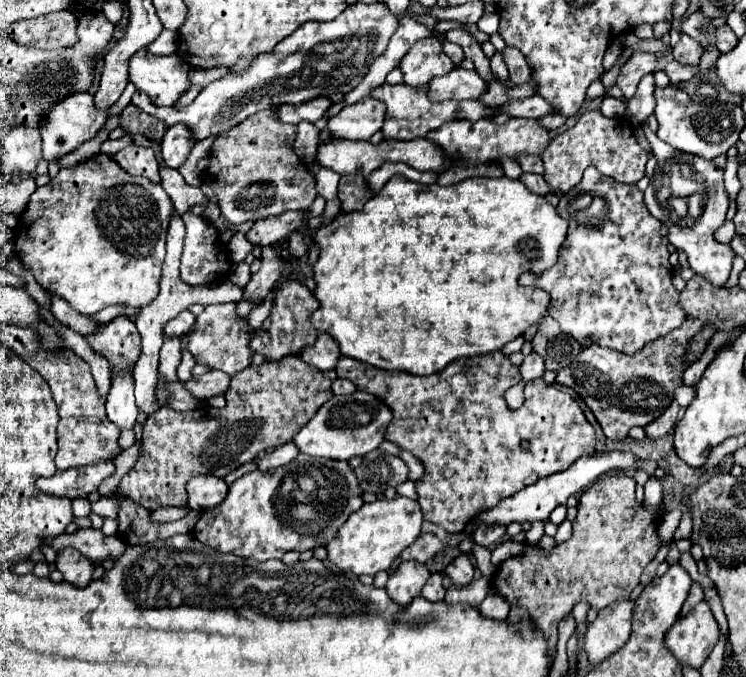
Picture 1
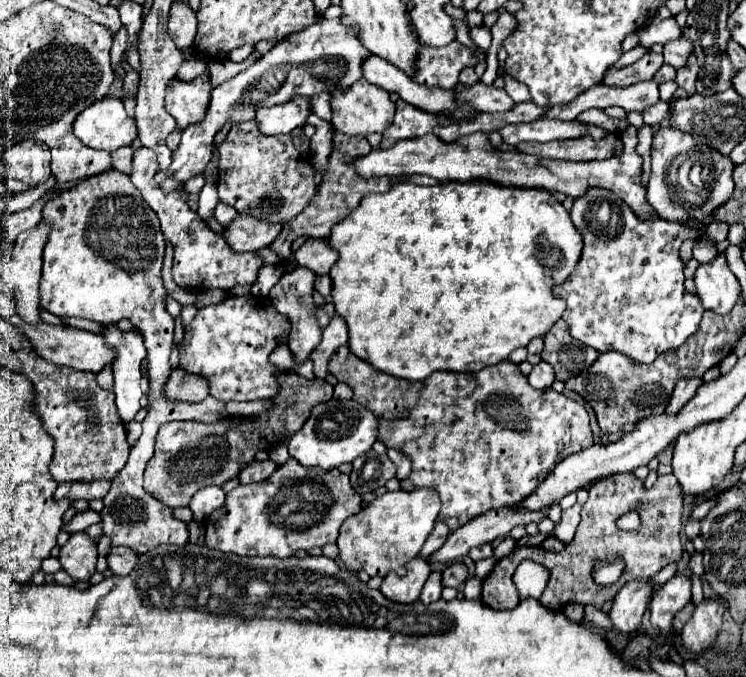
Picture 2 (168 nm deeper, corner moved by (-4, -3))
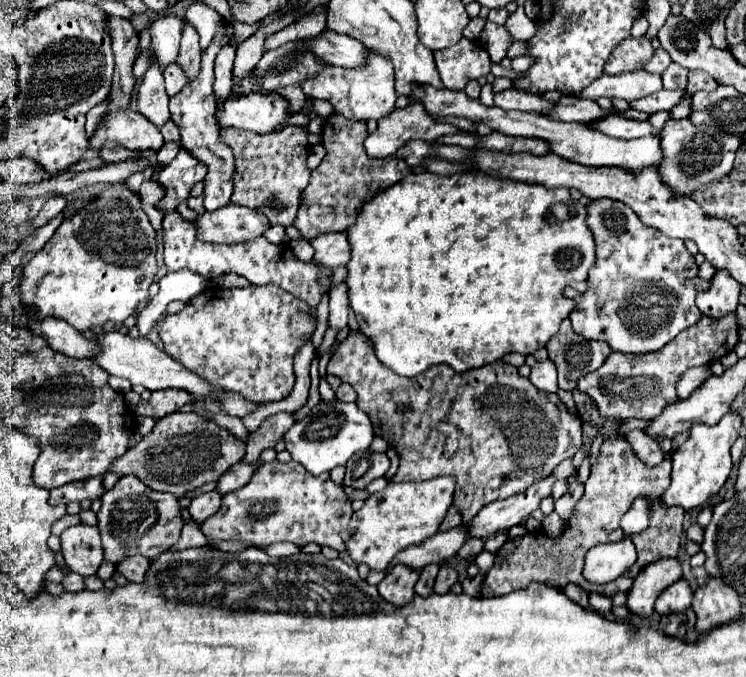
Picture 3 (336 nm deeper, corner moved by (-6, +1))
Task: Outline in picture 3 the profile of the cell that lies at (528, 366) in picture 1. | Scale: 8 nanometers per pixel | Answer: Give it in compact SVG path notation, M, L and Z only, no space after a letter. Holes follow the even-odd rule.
M552 360L536 362L536 366L532 368L532 374L530 374L530 382L542 392L556 392L558 384L556 384L556 366L554 366L554 362Z

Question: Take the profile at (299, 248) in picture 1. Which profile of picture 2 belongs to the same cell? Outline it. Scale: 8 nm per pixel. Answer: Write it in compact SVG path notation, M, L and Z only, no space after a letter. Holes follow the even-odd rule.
M308 238L294 252L294 260L298 262L298 266L310 268L314 274L328 274L332 264L336 262L336 252L332 252L324 240Z

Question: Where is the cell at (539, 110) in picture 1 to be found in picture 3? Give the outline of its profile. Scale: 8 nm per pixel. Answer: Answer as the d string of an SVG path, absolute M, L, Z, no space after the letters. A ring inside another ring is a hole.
M634 70L634 72L610 76L604 72L588 88L582 90L580 98L598 100L600 96L606 96L606 98L638 100L638 98L644 98L658 90L662 90L660 74L650 74L646 70Z

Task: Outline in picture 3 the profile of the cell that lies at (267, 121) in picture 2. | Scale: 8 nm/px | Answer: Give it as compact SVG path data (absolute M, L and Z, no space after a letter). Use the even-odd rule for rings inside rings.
M230 94L224 108L216 108L216 120L220 128L244 128L264 134L290 118L284 110L284 98L274 98L274 94L248 94L242 98Z

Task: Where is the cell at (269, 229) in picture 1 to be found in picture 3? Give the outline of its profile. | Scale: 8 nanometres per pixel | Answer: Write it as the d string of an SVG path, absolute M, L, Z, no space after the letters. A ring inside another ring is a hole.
M228 204L214 212L204 212L194 220L196 238L202 242L246 242L262 236L270 228L264 214L248 210L244 206Z

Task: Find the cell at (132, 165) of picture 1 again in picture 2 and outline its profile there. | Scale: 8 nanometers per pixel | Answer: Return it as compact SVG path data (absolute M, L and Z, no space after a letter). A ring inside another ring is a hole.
M144 146L134 150L130 180L142 192L150 208L156 210L162 222L164 236L174 244L174 268L172 268L174 282L182 288L196 290L196 292L210 290L210 288L230 290L232 286L238 286L238 284L252 284L256 280L258 268L262 266L262 260L258 258L258 254L234 252L220 234L210 230L210 226L194 210L190 210L186 202L178 198L176 192L164 194L160 190L160 186L154 182L156 172L158 172L158 162L154 158L154 152L150 152Z

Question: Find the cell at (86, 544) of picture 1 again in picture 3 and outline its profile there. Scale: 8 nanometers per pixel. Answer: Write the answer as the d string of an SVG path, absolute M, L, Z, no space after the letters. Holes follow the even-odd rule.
M132 556L118 566L118 572L124 574L130 582L144 582L146 572L150 568L150 560L144 556Z

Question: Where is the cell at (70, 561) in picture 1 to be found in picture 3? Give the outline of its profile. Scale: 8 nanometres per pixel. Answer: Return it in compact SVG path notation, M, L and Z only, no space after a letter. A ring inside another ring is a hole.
M78 524L60 534L62 542L62 556L68 568L84 578L96 574L104 556L102 556L102 542L100 532L96 526Z

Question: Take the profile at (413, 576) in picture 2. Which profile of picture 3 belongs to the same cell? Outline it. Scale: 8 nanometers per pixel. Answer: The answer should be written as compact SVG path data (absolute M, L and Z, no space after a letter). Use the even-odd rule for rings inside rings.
M398 564L378 584L378 592L388 604L400 608L414 598L414 584L418 582L418 576L420 576L418 570L408 570L408 566Z

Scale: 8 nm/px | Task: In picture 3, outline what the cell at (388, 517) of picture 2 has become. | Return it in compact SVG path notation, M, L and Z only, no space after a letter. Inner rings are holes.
M440 476L422 482L406 482L396 484L388 482L382 492L372 494L364 506L354 512L348 530L344 530L342 538L346 542L346 552L350 554L354 564L366 564L372 570L386 570L394 556L404 550L404 546L422 542L438 532L456 490L456 478Z

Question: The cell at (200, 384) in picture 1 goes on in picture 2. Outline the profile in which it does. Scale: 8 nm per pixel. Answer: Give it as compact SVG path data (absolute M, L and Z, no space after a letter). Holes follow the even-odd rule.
M172 370L170 380L166 384L168 398L184 400L184 402L202 402L208 396L210 384L206 378L200 378L198 374L188 374L186 370Z

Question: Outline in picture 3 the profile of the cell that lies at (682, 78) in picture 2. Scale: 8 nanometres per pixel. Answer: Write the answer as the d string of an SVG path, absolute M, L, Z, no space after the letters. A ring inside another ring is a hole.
M690 70L688 74L688 94L694 96L696 92L704 90L704 92L712 92L716 88L716 80L710 76L710 74L704 74L702 70Z

